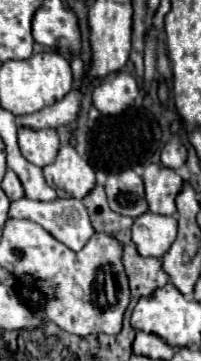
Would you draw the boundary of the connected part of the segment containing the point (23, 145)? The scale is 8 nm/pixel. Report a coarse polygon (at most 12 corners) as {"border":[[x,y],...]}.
{"border":[[18,127],[22,155],[38,167],[60,149],[54,129]]}

